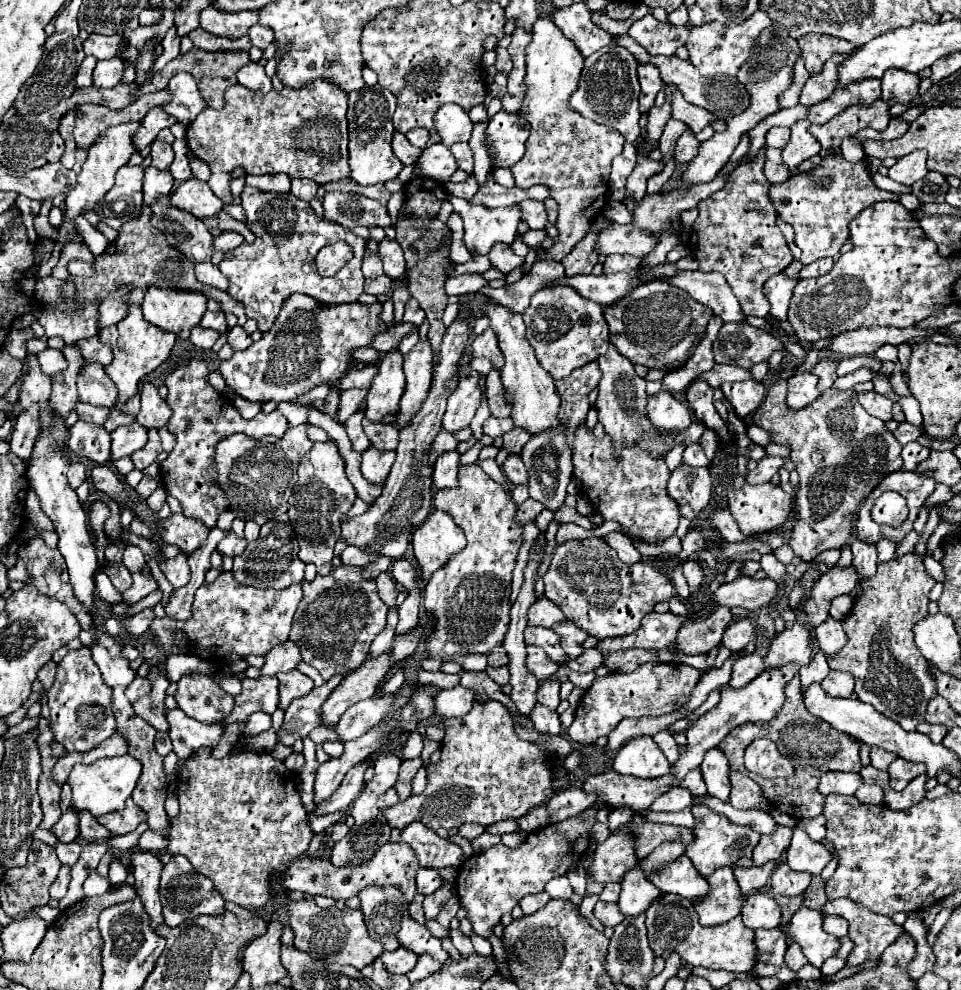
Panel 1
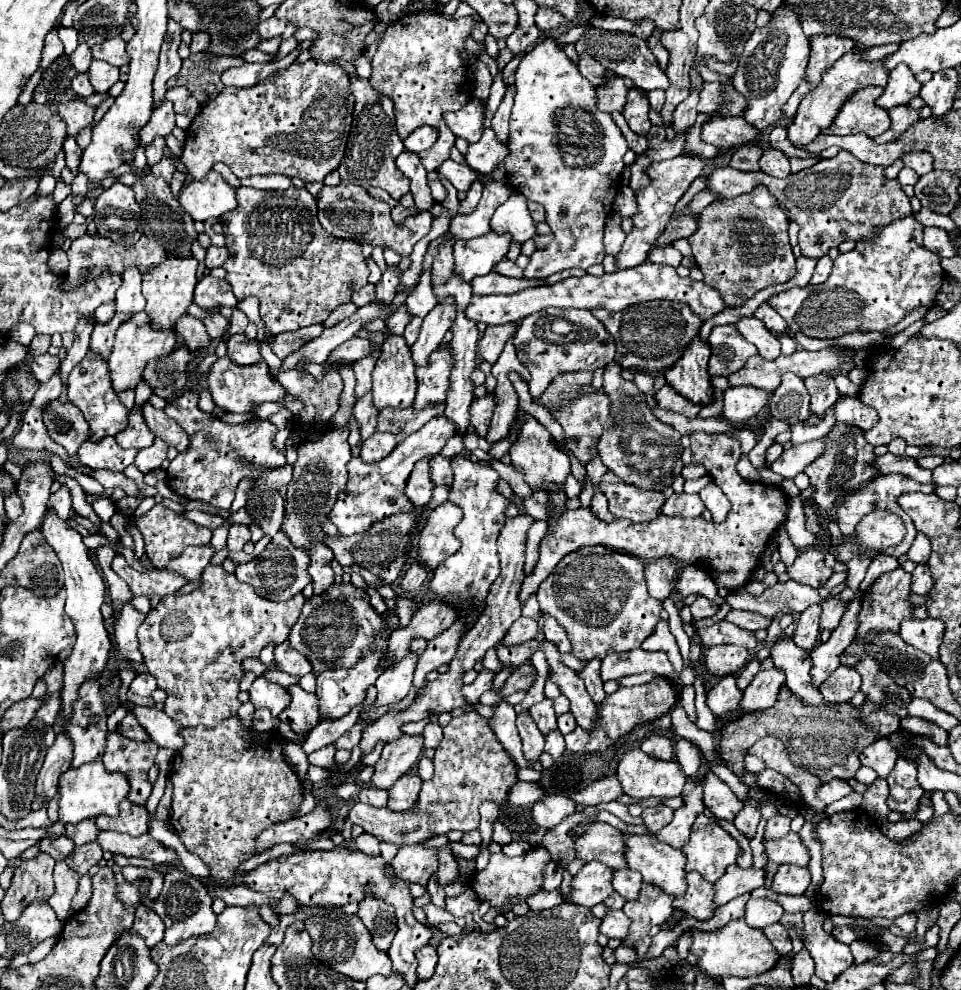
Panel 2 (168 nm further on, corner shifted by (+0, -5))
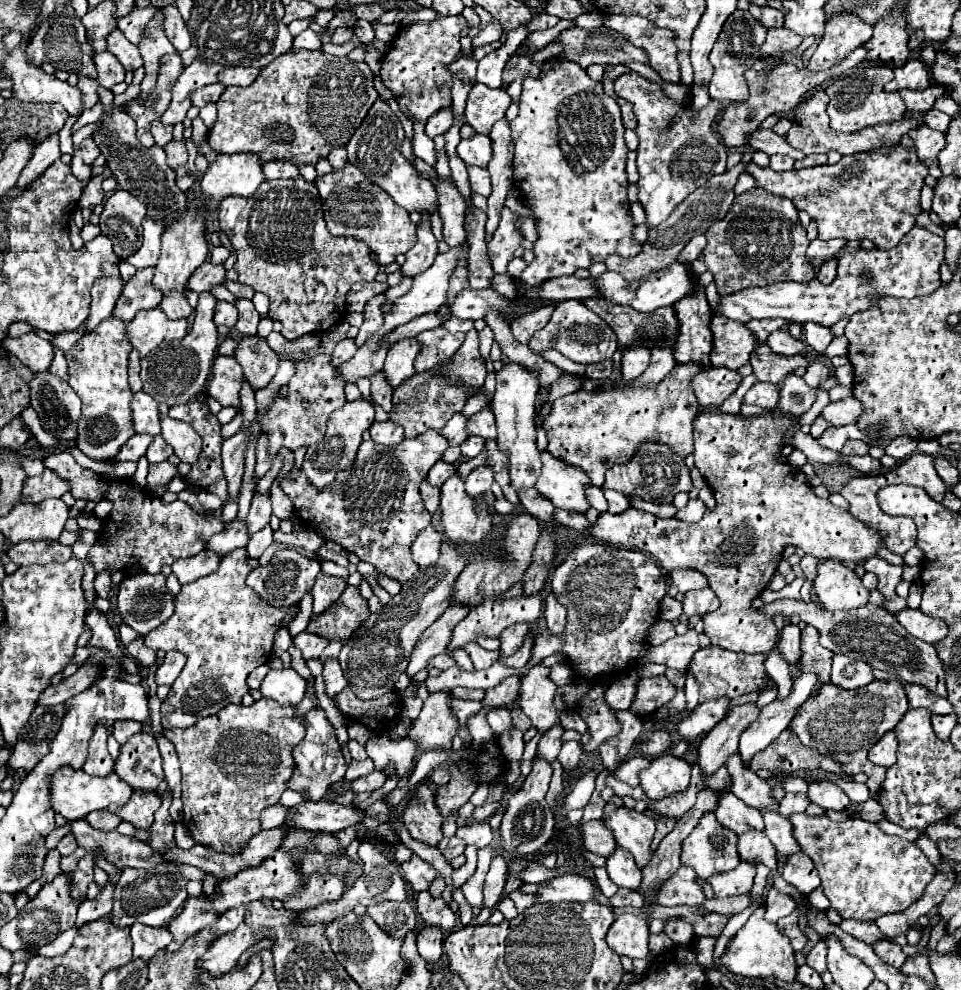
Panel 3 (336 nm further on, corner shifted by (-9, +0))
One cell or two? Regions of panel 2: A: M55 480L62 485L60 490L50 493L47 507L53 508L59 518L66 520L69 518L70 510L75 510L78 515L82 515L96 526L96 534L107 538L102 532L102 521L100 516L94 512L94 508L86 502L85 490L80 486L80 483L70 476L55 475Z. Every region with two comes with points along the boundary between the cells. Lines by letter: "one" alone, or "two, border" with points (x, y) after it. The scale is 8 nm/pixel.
A: two, border (62, 485), (65, 485), (70, 490), (71, 506), (73, 508)

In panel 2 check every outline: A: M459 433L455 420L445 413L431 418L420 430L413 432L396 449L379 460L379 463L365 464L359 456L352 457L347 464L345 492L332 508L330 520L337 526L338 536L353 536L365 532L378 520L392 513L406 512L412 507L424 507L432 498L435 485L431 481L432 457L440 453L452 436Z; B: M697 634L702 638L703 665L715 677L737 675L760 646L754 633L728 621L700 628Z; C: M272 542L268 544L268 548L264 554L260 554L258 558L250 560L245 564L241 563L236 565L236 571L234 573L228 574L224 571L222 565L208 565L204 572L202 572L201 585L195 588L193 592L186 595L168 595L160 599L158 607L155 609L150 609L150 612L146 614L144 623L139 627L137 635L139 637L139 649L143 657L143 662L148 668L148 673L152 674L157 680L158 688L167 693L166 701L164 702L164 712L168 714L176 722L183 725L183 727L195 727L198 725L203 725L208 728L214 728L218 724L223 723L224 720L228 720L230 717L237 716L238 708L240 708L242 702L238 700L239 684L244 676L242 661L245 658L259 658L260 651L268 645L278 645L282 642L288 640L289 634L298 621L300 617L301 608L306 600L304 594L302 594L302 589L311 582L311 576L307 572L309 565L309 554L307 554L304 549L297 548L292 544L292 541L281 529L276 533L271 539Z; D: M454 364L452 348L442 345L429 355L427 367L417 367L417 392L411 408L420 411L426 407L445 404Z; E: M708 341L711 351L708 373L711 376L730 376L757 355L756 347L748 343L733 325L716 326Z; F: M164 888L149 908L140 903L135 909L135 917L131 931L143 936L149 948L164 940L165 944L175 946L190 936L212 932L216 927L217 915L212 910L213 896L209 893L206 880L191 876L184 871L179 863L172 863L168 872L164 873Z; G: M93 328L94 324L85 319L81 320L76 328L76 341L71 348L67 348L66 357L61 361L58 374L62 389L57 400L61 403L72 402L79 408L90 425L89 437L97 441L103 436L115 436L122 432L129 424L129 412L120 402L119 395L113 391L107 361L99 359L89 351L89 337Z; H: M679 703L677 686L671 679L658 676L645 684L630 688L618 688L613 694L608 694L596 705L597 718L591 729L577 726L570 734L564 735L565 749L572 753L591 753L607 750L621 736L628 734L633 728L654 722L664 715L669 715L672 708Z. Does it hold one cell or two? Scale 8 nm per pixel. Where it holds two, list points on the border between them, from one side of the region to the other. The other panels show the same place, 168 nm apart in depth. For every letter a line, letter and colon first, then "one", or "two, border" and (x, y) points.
A: two, border (433, 456), (425, 455), (422, 457), (414, 465), (405, 481), (402, 491), (413, 506)
B: two, border (703, 648), (705, 646), (732, 643), (746, 647), (753, 652)
C: two, border (233, 573), (240, 581), (247, 583), (257, 593), (271, 600), (281, 601), (301, 591)
D: one
E: one
F: two, border (152, 907), (164, 924), (163, 939)
G: two, border (88, 350), (84, 358), (68, 373), (68, 400)
H: one

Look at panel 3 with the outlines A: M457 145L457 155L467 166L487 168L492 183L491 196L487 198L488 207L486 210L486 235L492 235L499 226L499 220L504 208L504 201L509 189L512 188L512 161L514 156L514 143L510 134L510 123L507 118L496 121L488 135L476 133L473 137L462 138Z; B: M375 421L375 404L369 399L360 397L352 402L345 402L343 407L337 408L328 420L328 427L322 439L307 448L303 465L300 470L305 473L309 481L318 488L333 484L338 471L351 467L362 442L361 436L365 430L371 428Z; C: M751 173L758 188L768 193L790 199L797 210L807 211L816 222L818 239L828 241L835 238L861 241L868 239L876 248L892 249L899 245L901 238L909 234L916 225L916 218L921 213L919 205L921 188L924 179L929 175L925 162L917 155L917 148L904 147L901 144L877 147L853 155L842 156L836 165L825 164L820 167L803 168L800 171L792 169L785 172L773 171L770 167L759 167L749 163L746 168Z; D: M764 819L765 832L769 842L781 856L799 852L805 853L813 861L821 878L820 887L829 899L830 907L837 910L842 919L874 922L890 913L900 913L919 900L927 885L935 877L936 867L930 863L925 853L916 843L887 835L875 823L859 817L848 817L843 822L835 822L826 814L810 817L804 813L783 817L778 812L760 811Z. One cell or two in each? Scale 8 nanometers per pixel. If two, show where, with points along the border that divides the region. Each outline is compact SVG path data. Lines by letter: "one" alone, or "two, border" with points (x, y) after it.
A: two, border (488, 135), (491, 155), (486, 167)
B: one
C: one
D: two, border (787, 818), (792, 827), (792, 837), (801, 851)

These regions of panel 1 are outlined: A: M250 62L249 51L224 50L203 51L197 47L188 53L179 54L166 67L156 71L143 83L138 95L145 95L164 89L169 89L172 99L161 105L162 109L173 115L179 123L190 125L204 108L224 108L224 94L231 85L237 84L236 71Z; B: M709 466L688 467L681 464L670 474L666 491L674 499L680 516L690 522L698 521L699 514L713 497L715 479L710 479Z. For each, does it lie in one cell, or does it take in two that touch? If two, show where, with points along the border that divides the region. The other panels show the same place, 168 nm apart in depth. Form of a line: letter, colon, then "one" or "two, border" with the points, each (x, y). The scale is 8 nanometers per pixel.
A: two, border (167, 88), (168, 82), (179, 71), (187, 72), (195, 81), (199, 95), (207, 107)
B: one

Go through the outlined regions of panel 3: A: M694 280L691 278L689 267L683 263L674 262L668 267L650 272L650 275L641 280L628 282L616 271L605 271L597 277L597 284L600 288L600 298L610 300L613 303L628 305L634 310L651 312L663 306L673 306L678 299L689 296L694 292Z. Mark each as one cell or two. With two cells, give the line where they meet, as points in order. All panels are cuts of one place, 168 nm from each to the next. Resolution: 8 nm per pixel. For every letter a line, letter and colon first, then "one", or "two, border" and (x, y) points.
A: one

